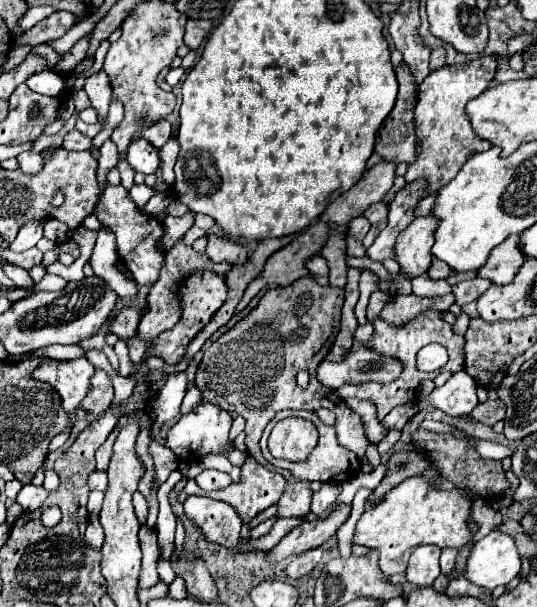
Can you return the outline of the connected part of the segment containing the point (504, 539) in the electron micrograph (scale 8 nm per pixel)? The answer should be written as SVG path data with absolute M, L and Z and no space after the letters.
M493 531L475 543L467 561L467 577L485 589L513 581L521 571L521 555L509 533Z

